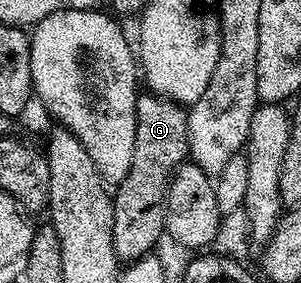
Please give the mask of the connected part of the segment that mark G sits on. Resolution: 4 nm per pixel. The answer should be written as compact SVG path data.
M143 92L136 103L136 147L132 147L132 167L128 175L117 182L112 193L112 247L119 262L129 263L147 256L166 231L166 192L170 178L178 166L187 160L190 152L187 110L159 97L157 93Z

